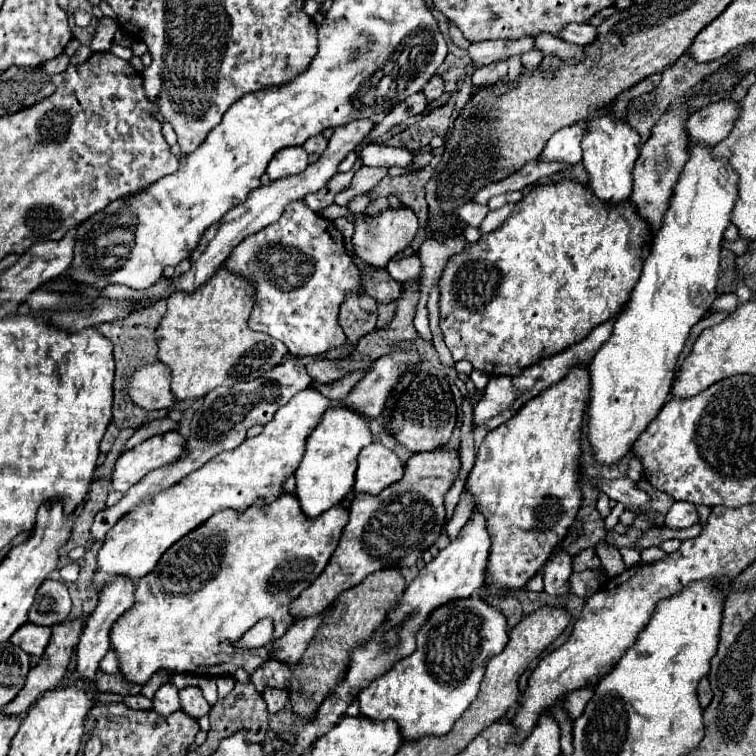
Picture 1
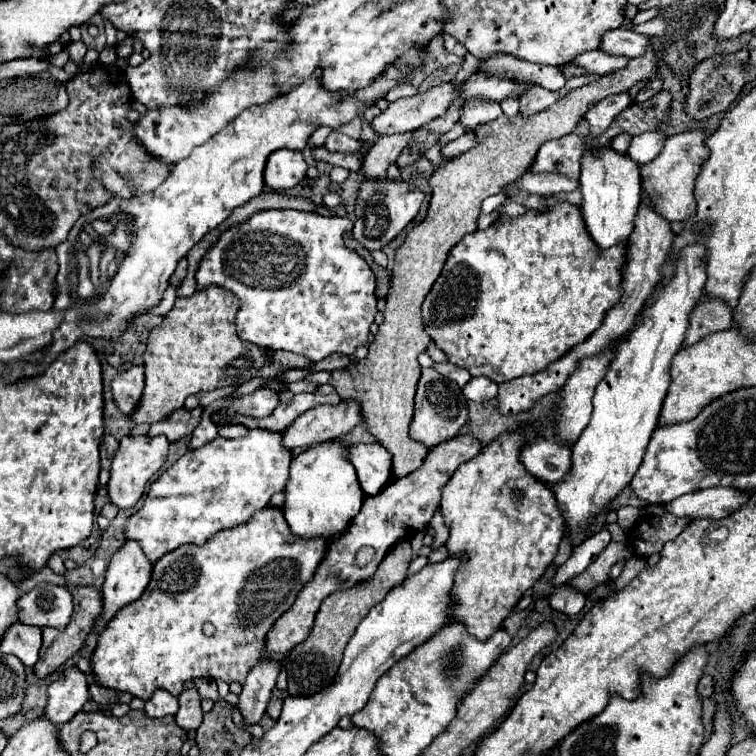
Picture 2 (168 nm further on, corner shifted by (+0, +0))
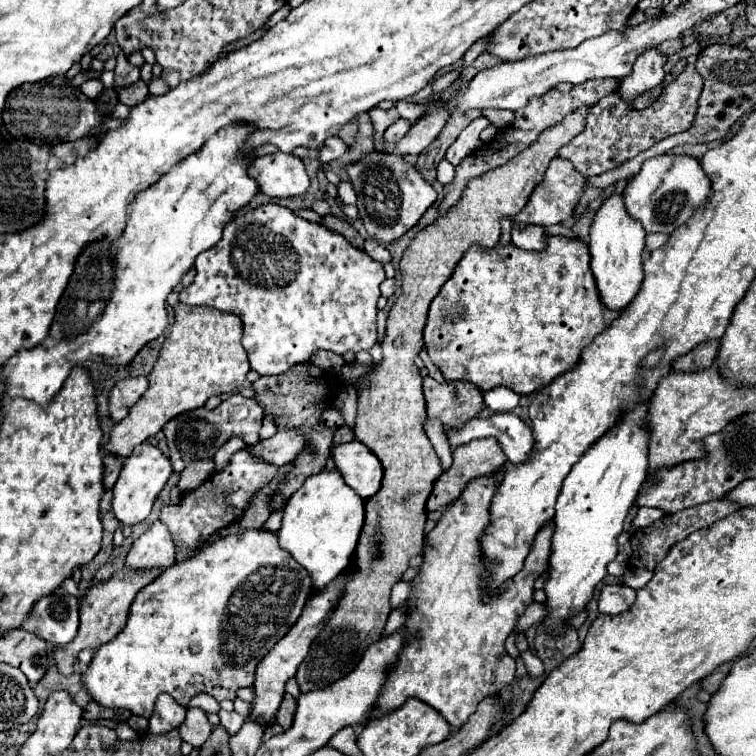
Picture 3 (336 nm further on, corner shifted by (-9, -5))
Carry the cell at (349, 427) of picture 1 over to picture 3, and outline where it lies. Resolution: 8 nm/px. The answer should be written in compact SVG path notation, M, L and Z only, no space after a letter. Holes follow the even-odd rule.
M332 469L332 471L322 471L318 475L312 475L306 479L306 483L290 497L290 501L284 507L284 517L282 517L282 527L278 529L278 541L284 551L288 551L310 575L314 591L322 591L340 571L346 571L346 567L352 563L352 555L358 543L358 535L364 525L364 499L352 491L342 475Z

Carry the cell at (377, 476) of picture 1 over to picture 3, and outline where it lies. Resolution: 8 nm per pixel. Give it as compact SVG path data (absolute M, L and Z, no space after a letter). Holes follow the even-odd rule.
M358 439L332 447L332 459L346 485L350 485L362 499L372 497L380 489L382 465L378 457Z

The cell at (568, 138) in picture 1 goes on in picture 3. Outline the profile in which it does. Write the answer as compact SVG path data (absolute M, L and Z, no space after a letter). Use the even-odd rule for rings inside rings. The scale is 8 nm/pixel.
M658 49L644 51L644 55L640 55L640 59L636 59L632 75L628 75L620 81L620 95L624 95L624 101L628 103L634 97L638 97L640 93L660 85L666 75L666 71L664 71L666 61L668 61L668 57L660 55Z

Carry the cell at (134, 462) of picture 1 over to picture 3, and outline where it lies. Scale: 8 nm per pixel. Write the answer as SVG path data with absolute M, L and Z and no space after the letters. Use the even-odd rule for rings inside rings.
M142 443L140 447L134 447L132 455L122 465L116 485L112 487L112 503L114 503L112 513L116 515L120 525L132 527L132 525L144 521L150 515L154 499L158 497L162 487L168 483L170 475L172 475L170 459L166 459L158 447L154 447L150 443Z

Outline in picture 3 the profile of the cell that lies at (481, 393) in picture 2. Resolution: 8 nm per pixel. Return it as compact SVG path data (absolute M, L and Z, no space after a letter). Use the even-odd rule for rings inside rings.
M496 387L496 389L490 389L490 391L482 393L482 395L484 395L486 407L490 411L494 411L494 413L512 411L518 405L518 401L520 401L520 395L510 391L510 389L506 389L506 387Z

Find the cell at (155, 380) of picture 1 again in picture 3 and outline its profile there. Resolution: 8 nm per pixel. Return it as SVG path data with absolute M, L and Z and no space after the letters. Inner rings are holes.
M144 375L118 381L108 397L108 411L112 421L122 421L128 415L128 409L146 393L146 389L148 379Z

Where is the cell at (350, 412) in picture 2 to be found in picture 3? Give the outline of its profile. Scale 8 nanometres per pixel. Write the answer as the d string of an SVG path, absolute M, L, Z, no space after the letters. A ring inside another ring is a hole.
M280 429L270 439L252 445L252 453L268 463L278 463L278 467L282 467L296 459L296 455L304 449L304 443L306 439L302 437L302 433Z

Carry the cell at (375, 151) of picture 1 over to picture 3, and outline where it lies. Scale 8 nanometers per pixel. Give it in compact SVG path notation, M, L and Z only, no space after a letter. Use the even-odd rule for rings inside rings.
M328 137L328 139L324 141L324 147L322 147L320 153L318 153L318 161L320 161L322 165L328 165L330 161L338 159L340 155L344 155L346 149L348 149L348 145L346 145L340 137Z

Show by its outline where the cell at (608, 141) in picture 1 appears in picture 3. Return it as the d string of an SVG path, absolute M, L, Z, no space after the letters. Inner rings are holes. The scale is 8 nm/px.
M610 195L596 211L594 223L590 227L590 241L588 241L588 249L592 257L590 269L596 279L598 295L602 299L602 305L614 311L622 311L632 303L644 279L642 255L644 255L646 233L642 225L626 213L624 201L620 197L622 195Z

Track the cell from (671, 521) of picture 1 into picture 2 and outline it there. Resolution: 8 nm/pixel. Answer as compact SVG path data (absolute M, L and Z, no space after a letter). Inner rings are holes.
M711 488L699 490L695 494L685 494L683 498L675 498L675 502L667 503L665 510L675 514L677 518L725 518L727 514L735 512L741 504L749 500L747 494L733 490L733 488Z

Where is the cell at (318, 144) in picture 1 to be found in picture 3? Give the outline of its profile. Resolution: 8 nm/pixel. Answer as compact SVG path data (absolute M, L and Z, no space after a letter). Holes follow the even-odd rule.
M398 119L394 125L390 125L390 127L386 129L384 141L386 141L386 143L396 143L396 141L400 141L400 139L408 133L410 127L412 127L412 123L408 123L406 119Z

